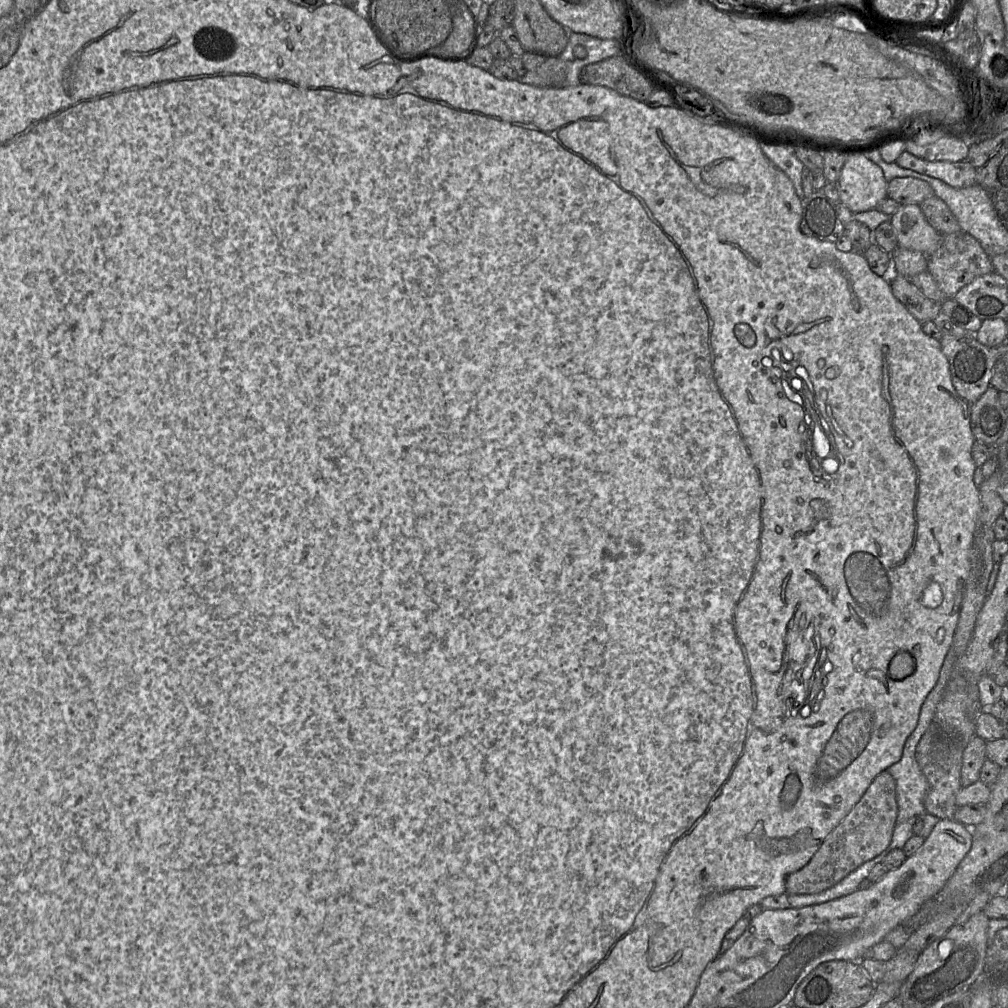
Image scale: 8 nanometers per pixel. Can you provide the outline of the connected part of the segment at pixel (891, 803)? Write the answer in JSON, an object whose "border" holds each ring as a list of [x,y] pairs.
{"border":[[[886,770],[879,773],[848,815],[826,836],[812,858],[786,877],[787,895],[822,892],[875,858],[890,844],[897,824],[896,782]]]}

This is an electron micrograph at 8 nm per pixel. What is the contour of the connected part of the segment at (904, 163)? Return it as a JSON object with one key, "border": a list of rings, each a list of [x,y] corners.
{"border":[[[904,150],[895,163],[902,168],[939,179],[954,188],[964,188],[976,183],[975,168],[967,161],[928,161]]]}

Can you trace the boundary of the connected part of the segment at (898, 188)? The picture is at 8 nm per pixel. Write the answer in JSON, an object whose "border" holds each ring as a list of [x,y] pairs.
{"border":[[[897,177],[888,181],[887,196],[900,205],[920,205],[925,199],[934,196],[927,182],[913,177]]]}

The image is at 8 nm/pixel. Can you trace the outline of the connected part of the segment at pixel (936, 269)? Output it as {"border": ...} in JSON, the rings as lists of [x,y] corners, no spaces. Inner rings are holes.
{"border":[[[965,231],[942,235],[937,250],[927,257],[927,264],[927,271],[947,298],[953,298],[962,287],[975,278],[994,272],[991,258],[981,244]]]}

